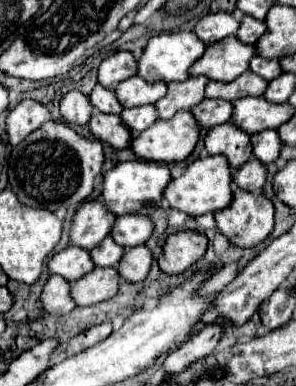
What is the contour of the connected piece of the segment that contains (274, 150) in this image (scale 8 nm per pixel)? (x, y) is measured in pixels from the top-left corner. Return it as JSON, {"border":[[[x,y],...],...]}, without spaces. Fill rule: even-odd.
{"border":[[[262,130],[258,134],[252,134],[250,142],[252,142],[254,158],[258,158],[262,164],[274,162],[280,154],[280,138],[276,130]]]}

